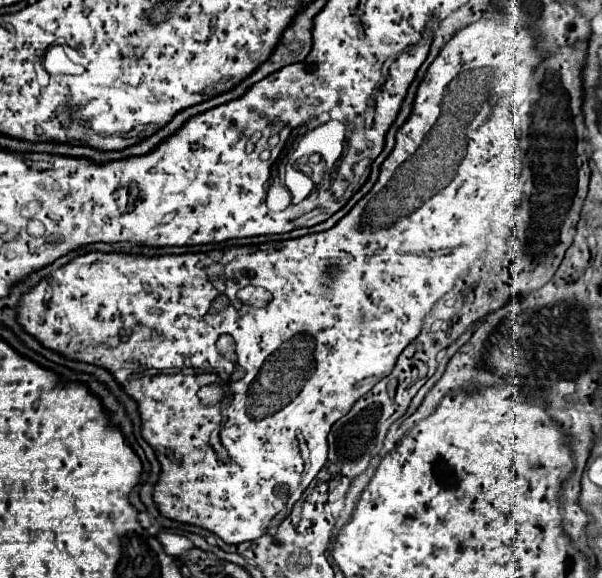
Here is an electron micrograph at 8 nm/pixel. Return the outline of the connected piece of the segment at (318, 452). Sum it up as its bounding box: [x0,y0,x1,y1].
[17,19,541,545]

